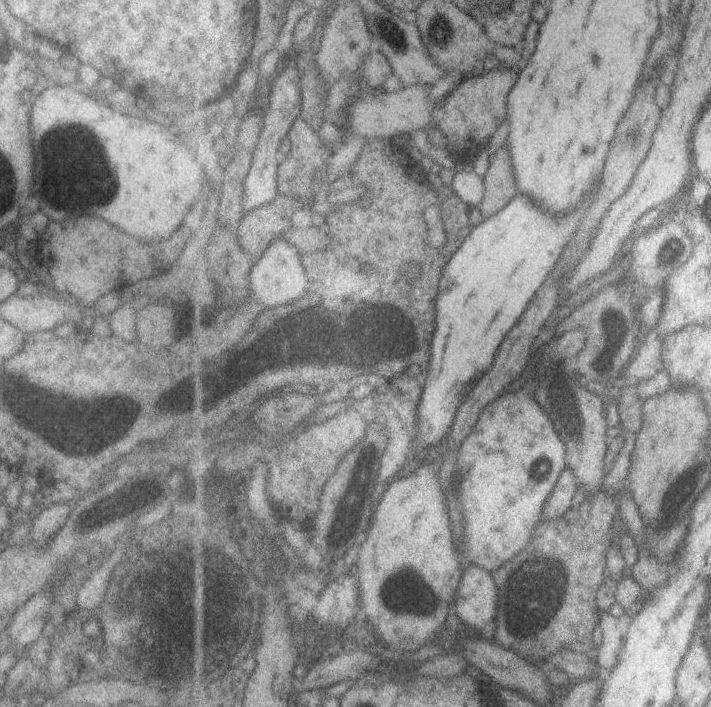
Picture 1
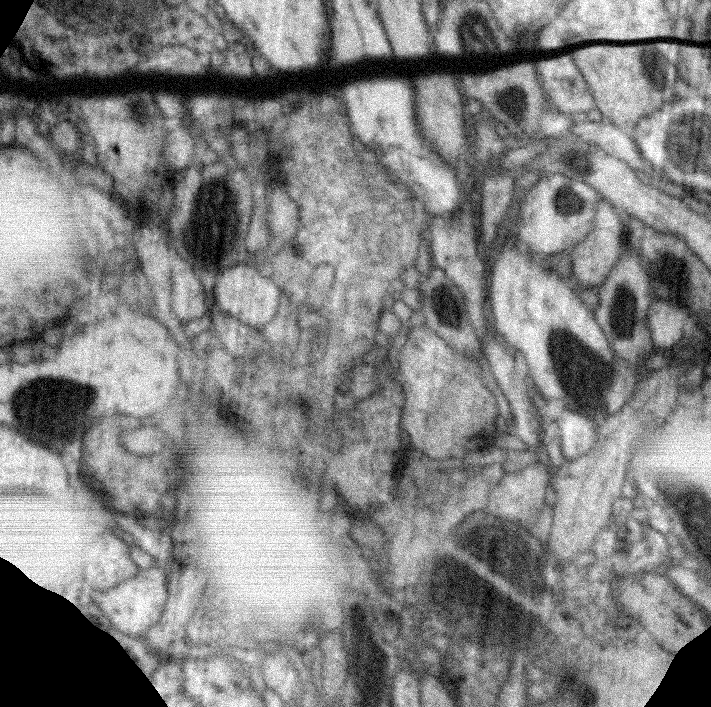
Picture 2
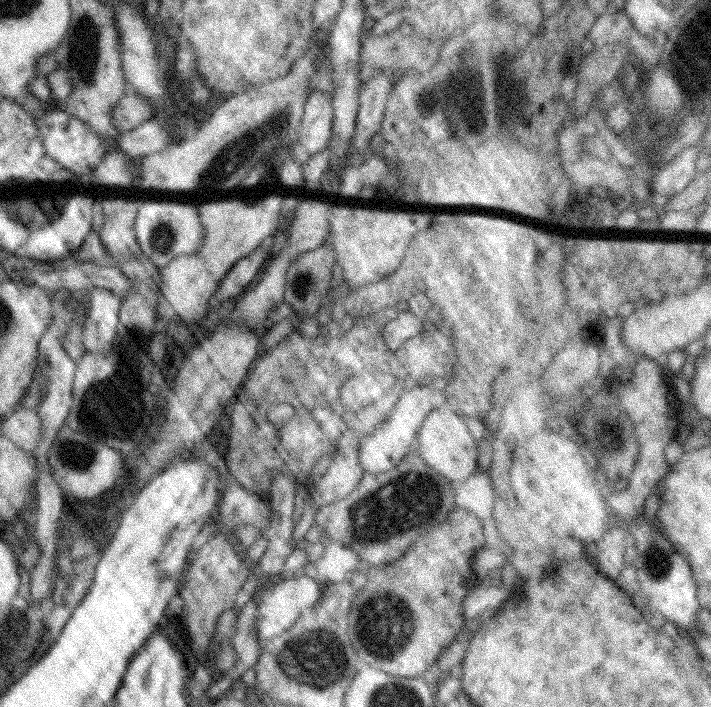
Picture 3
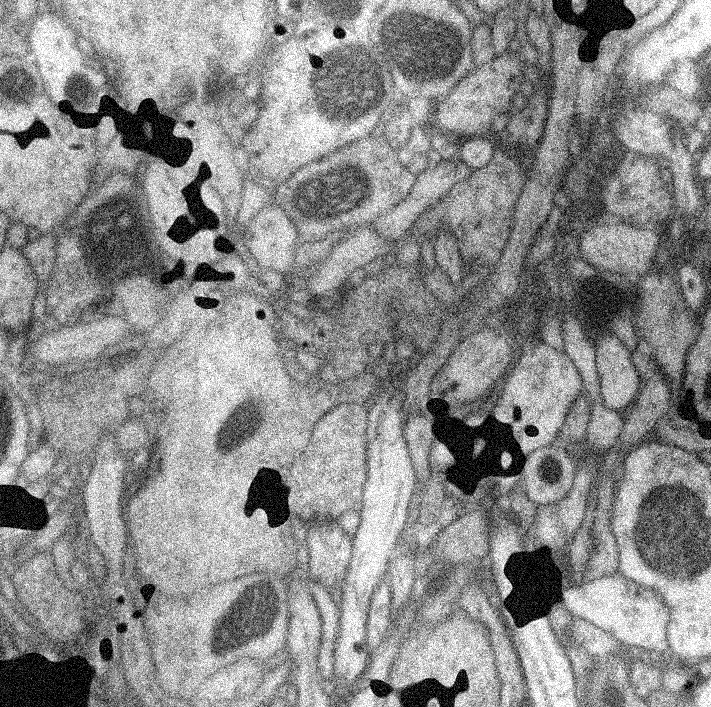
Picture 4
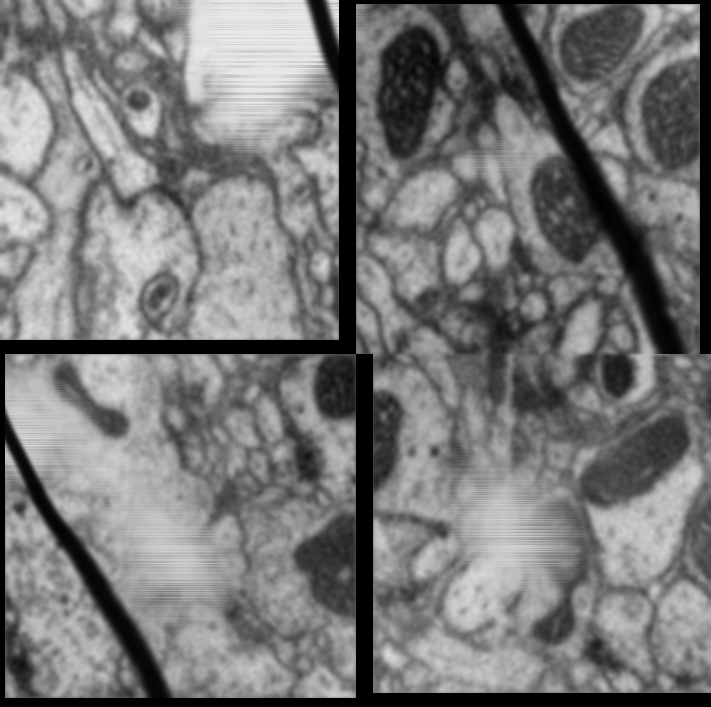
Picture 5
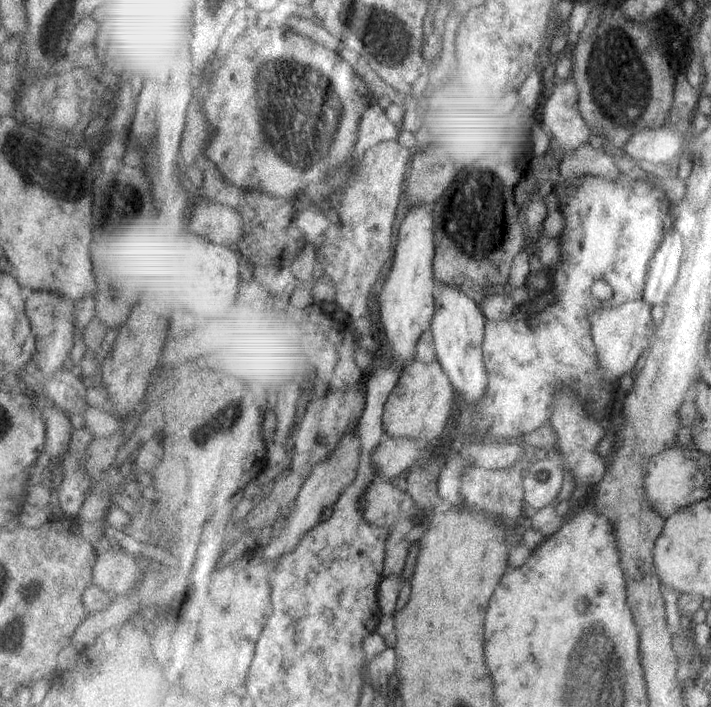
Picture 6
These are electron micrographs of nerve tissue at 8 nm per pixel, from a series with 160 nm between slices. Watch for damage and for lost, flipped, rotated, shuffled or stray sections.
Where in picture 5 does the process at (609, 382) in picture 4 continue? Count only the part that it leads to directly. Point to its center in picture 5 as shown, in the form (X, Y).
(460, 258)

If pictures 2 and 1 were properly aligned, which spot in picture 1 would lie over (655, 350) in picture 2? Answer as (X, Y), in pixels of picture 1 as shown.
(470, 617)

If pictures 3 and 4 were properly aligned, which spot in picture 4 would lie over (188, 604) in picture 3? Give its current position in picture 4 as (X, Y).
(544, 113)

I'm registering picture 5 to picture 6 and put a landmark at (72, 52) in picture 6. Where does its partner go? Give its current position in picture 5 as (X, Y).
(588, 365)

